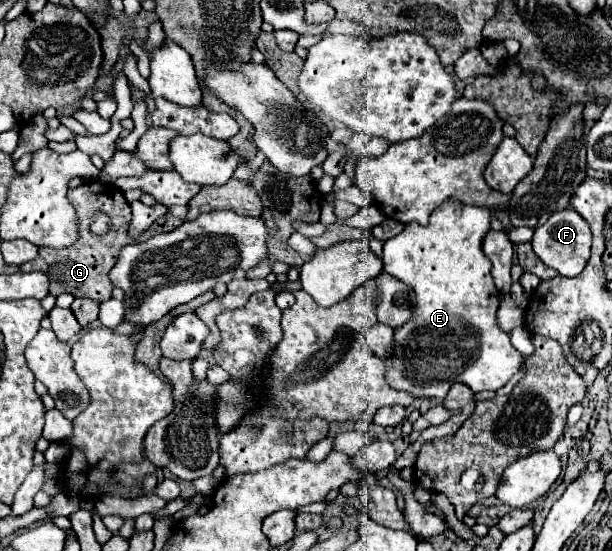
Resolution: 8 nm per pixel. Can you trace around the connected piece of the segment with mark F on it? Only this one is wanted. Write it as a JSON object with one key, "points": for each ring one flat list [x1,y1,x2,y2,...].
{"points":[[566,208,566,210,554,212,542,226,538,226,534,230,534,236,532,236,530,244,532,244,534,254,546,266,554,268,562,276,572,278,572,276,578,276,584,270,584,266,588,264,590,240,592,240,592,234,590,234,590,226,586,224,586,220,576,210]]}

